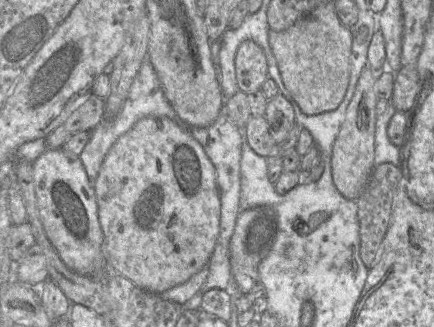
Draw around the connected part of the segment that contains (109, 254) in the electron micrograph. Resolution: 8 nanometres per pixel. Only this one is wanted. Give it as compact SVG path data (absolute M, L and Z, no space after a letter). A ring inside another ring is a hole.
M147 116L108 151L93 187L104 235L103 256L112 271L156 294L180 285L208 266L219 236L221 202L213 163L198 141L165 116Z

